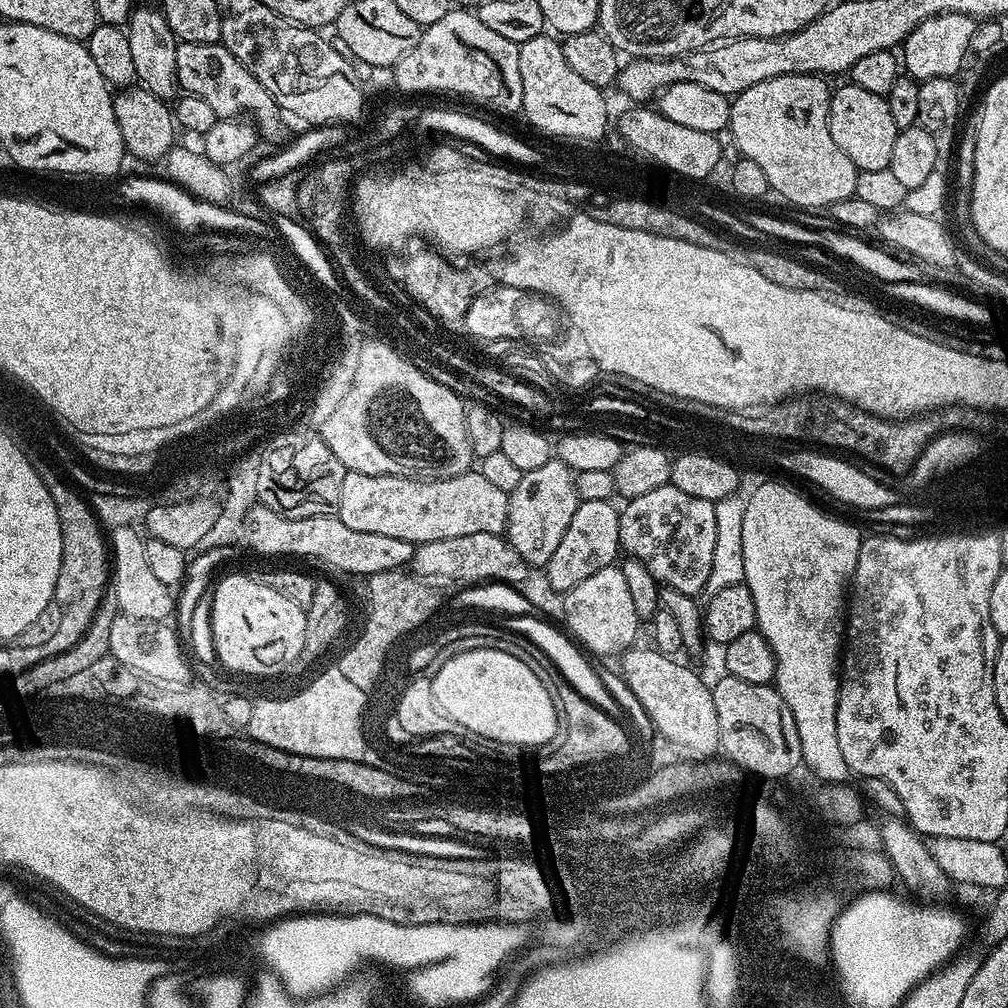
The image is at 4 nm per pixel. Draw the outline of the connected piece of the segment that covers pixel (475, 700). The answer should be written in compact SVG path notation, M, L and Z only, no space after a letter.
M472 649L447 657L443 663L431 677L430 691L436 707L453 725L461 724L466 731L494 740L497 745L508 743L529 750L535 749L535 744L546 744L557 739L558 717L553 693L543 686L526 663L511 654L504 654L500 649Z

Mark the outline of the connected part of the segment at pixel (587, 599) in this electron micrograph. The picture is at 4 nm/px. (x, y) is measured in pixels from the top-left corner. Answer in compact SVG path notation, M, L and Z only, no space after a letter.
M619 566L603 568L590 574L590 578L585 578L583 582L578 582L578 586L563 593L562 600L564 600L564 620L568 623L567 631L574 637L576 644L587 649L592 656L593 654L612 656L615 652L622 654L637 643L636 635L640 632L642 621L638 610L634 610L634 602L626 583L626 577L622 574Z

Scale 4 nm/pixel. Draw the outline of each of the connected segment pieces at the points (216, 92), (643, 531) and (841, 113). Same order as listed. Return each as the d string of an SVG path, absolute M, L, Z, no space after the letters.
M198 42L177 43L178 82L189 96L197 96L214 110L217 118L251 118L261 137L276 140L280 136L280 120L276 117L278 105L275 98L230 54L223 44L199 44Z
M670 482L641 497L629 499L619 509L620 546L631 559L642 562L656 583L694 597L708 587L710 566L714 562L716 520L714 503L685 494Z
M845 82L837 92L835 89L831 93L828 125L830 138L834 138L838 150L842 150L842 154L846 154L859 171L886 170L890 166L898 129L894 126L894 118L890 118L890 106L885 97L870 94L870 90L862 90L862 86Z

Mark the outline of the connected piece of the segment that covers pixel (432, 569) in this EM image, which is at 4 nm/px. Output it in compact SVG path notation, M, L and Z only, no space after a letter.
M466 534L466 538L442 538L438 542L418 544L410 568L421 578L441 576L444 580L457 580L460 586L489 582L520 586L530 572L522 554L518 554L518 550L514 550L500 534Z

